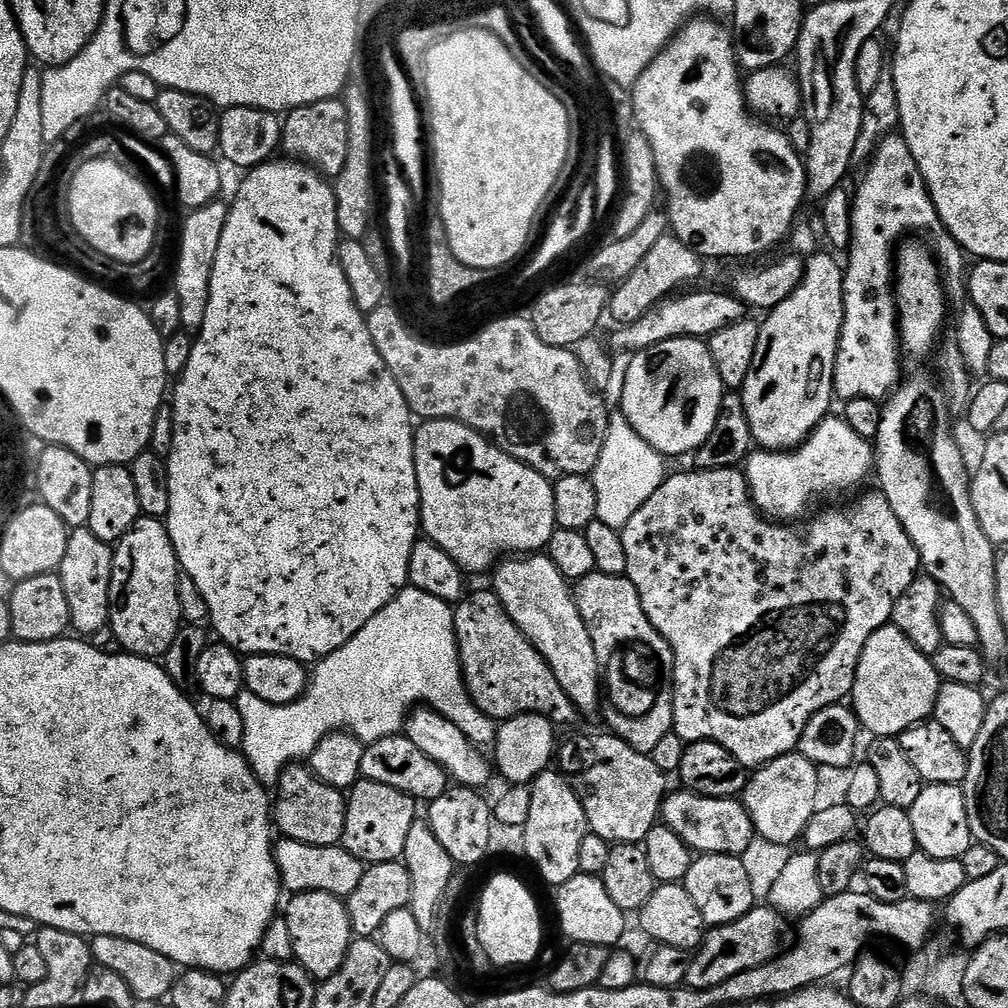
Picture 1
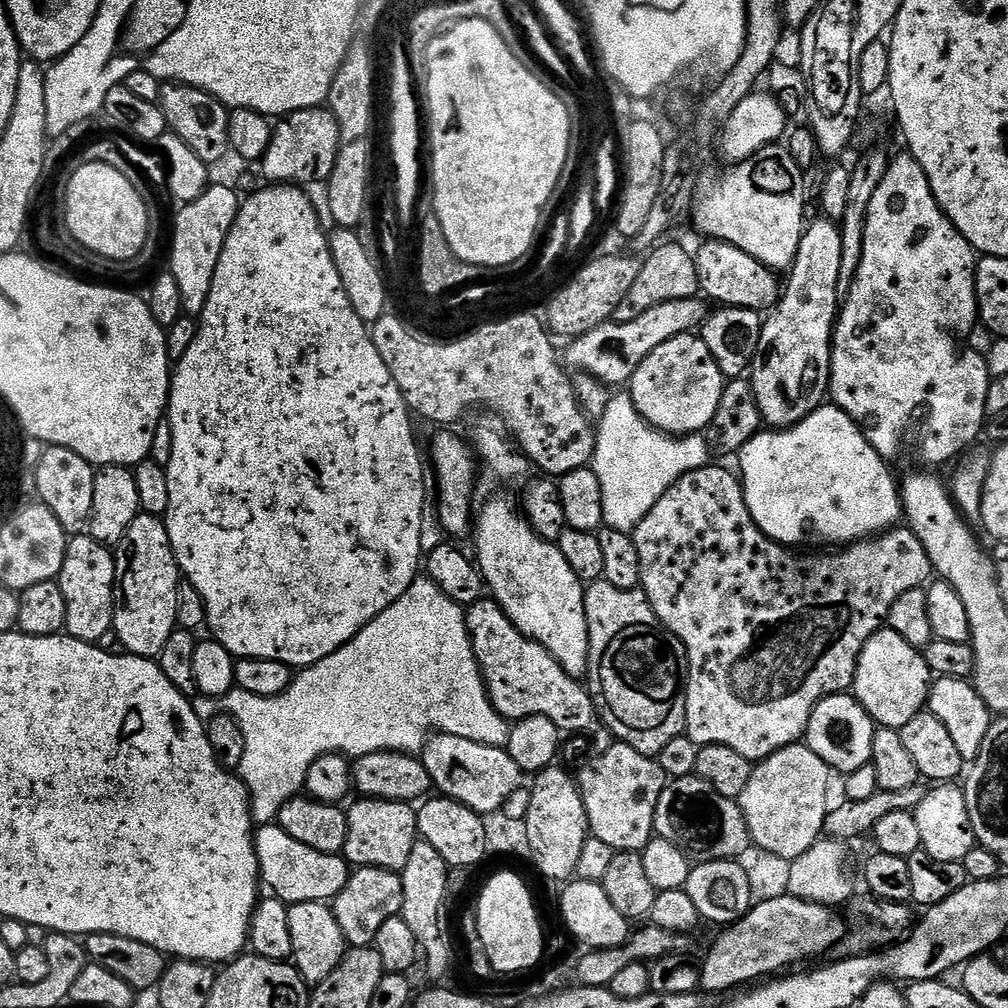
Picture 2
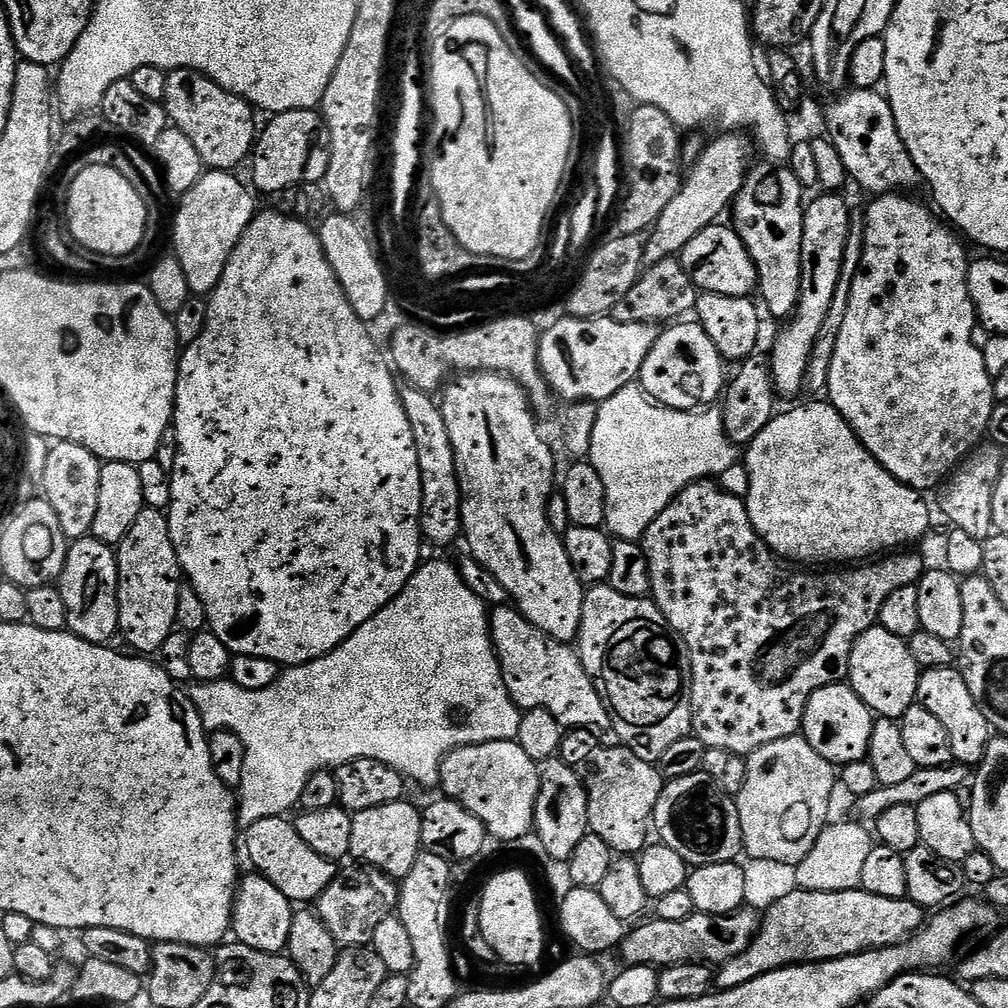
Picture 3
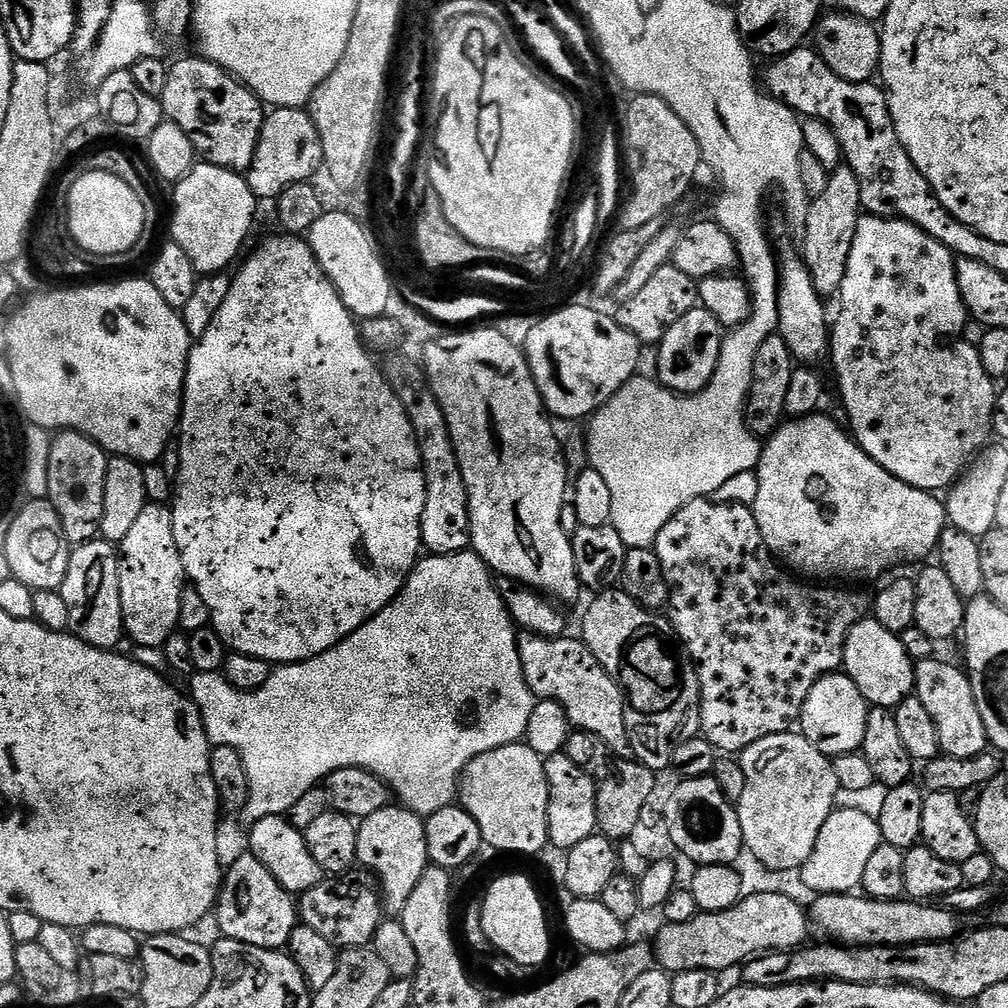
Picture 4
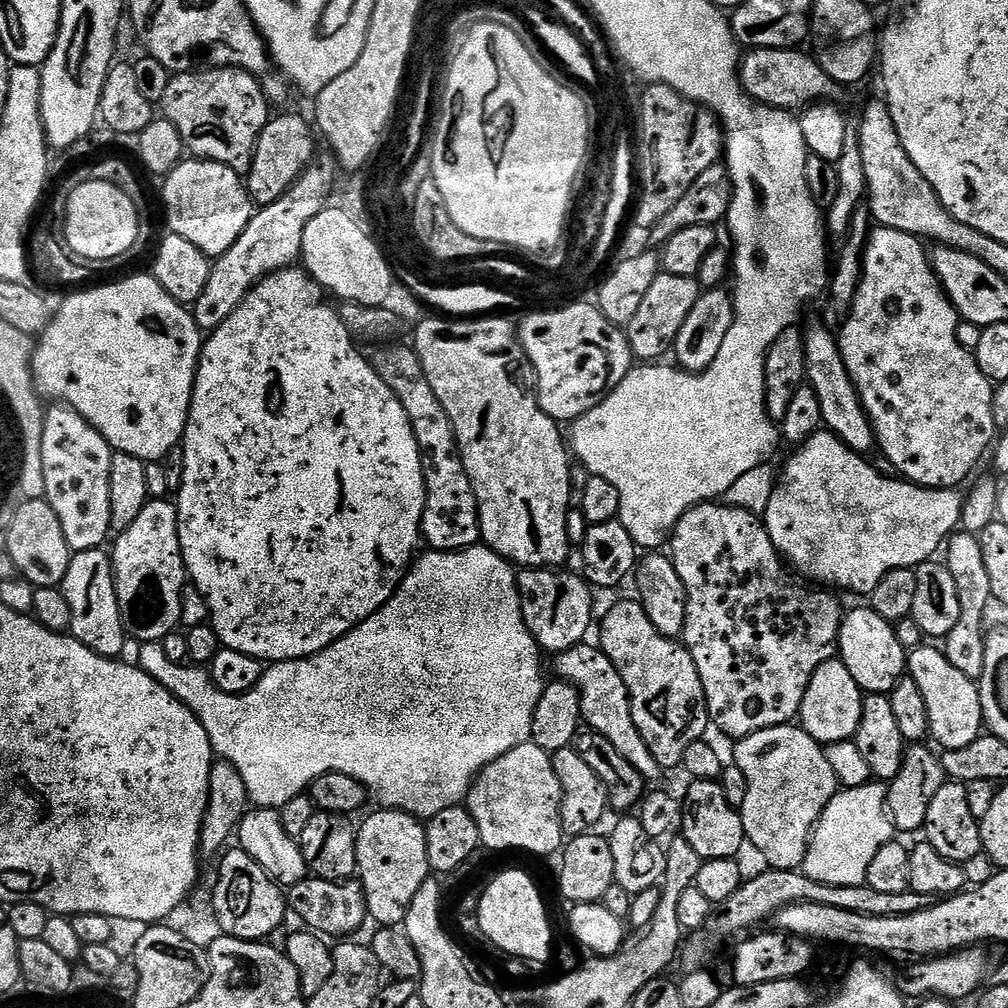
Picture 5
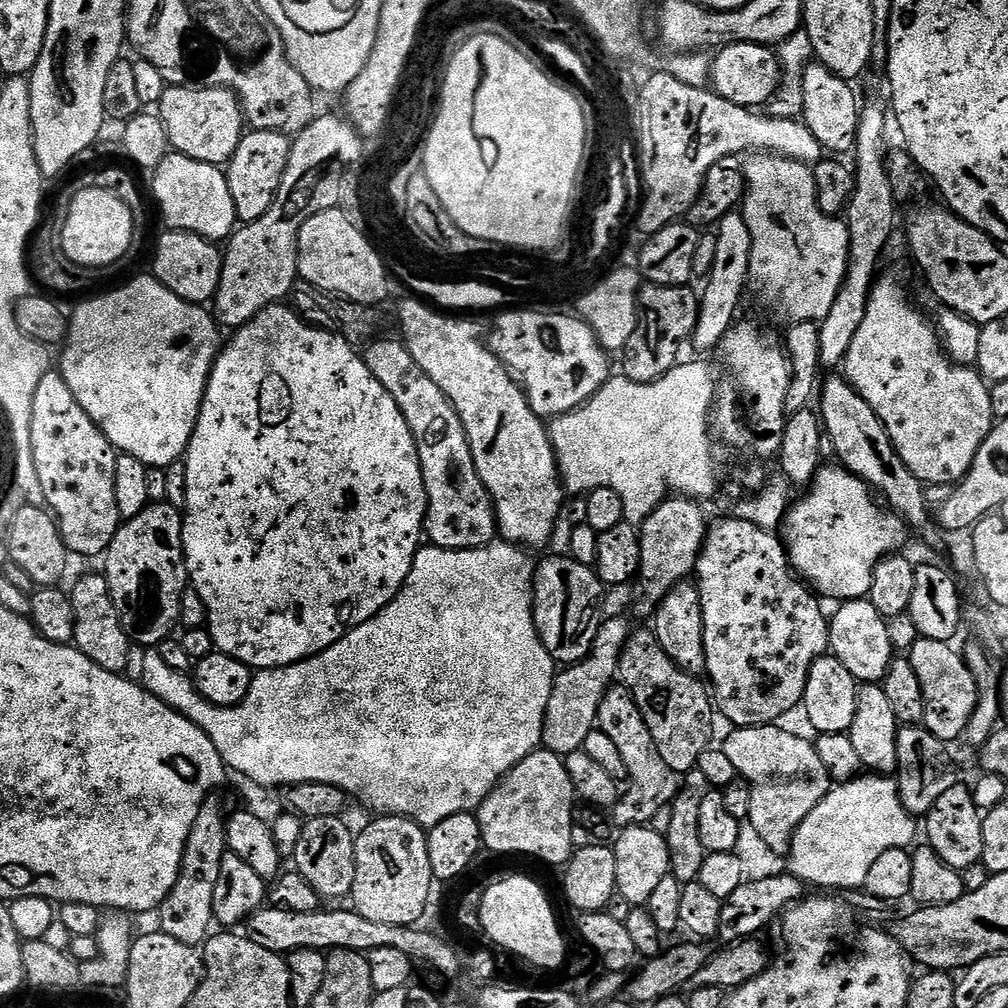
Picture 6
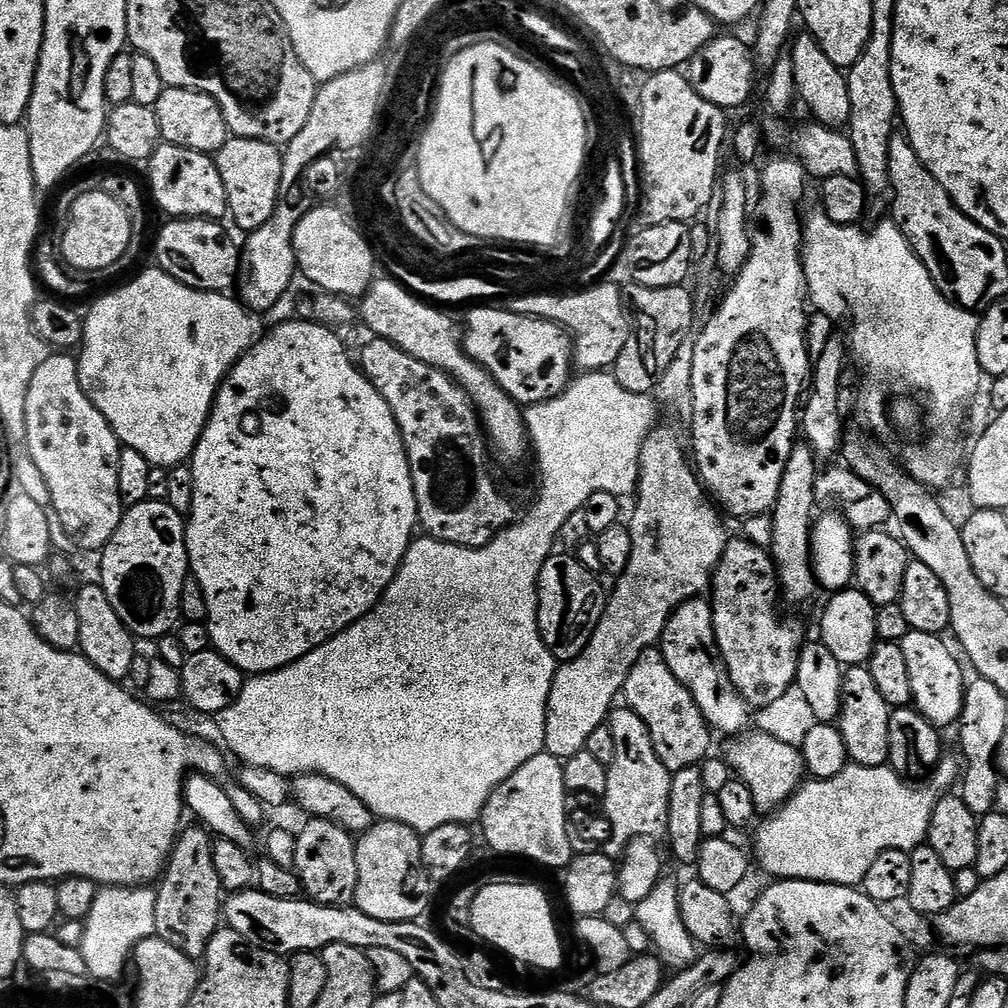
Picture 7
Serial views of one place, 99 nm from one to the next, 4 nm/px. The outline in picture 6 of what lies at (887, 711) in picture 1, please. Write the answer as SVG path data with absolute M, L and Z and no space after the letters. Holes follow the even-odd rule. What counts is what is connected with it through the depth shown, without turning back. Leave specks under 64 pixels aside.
M868 598L846 600L837 608L840 609L834 614L831 613L828 625L828 642L831 655L836 656L838 662L842 662L842 666L846 666L846 670L850 670L850 674L857 682L875 684L883 681L884 671L888 668L888 663L894 658L894 649L890 646L890 636L886 634L886 626L888 625L886 617L878 614L878 610L874 610L871 599Z

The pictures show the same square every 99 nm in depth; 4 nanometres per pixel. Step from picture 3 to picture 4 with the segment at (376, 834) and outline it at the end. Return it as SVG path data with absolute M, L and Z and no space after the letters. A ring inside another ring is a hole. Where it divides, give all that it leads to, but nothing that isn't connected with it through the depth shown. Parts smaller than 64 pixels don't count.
M389 806L359 821L356 833L357 861L378 878L383 907L392 914L403 913L406 902L410 902L410 894L414 894L414 886L418 886L418 878L422 878L424 871L430 867L424 820L406 807Z

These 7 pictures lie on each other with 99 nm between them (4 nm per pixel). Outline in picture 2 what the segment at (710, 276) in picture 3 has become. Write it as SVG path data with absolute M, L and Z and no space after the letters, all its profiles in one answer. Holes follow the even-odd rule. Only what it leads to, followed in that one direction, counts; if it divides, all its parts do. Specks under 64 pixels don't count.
M709 239L703 243L700 249L695 249L694 255L700 291L709 301L717 300L720 306L749 308L759 313L776 307L782 295L782 280L773 269L733 244Z

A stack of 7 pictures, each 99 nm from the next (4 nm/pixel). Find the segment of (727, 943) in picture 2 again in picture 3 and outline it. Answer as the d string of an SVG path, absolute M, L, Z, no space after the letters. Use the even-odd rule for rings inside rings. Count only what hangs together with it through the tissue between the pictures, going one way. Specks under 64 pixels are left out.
M797 887L794 894L786 894L786 898L774 902L763 913L760 926L755 936L740 954L719 965L714 976L717 989L727 990L734 986L742 986L742 982L751 982L754 978L762 978L770 970L785 968L791 964L813 964L823 960L837 960L853 956L859 952L868 952L872 948L885 948L902 943L907 936L915 932L926 922L926 912L907 898L878 898L878 894L865 892L863 888L850 890L806 890Z

